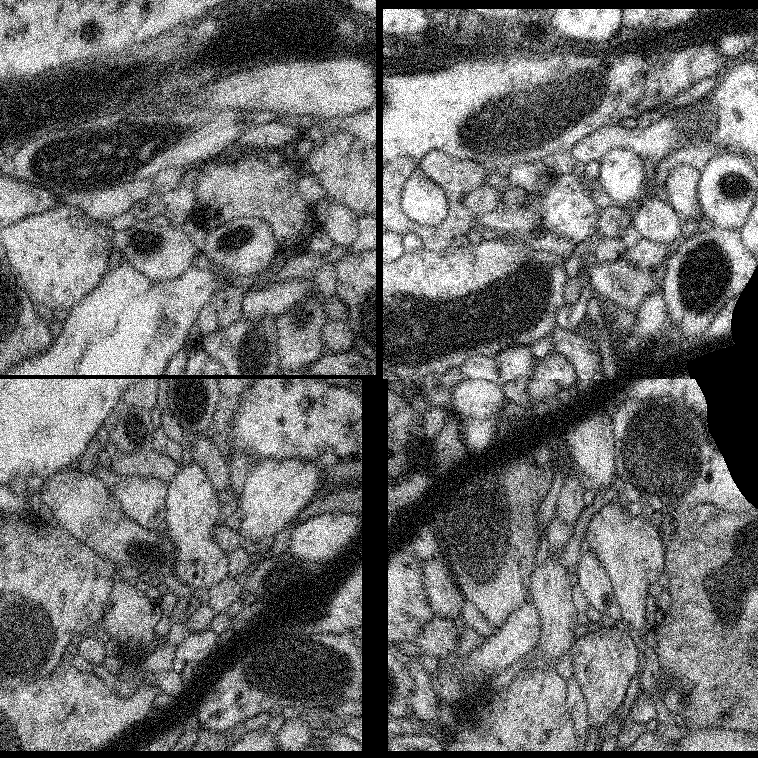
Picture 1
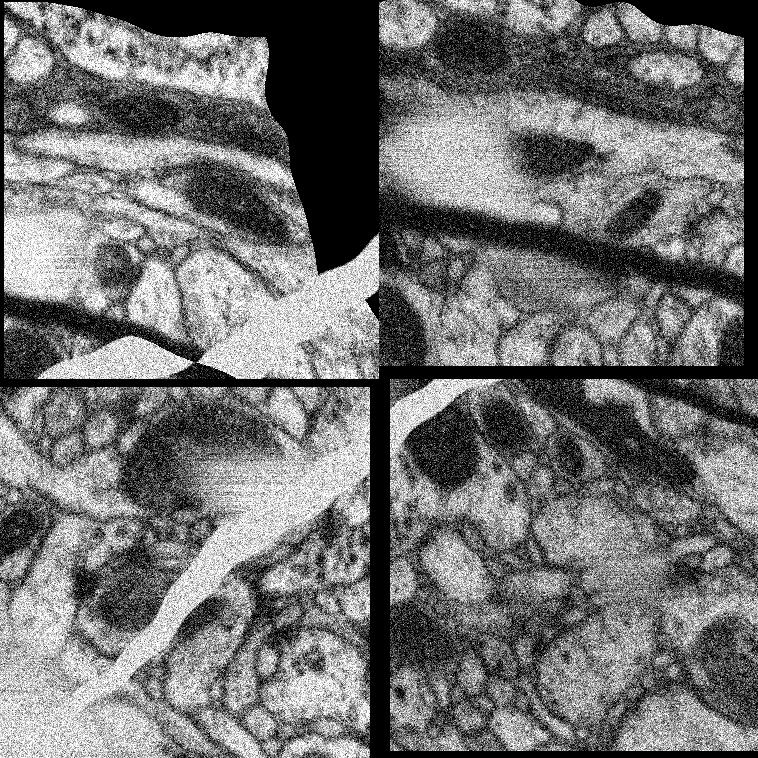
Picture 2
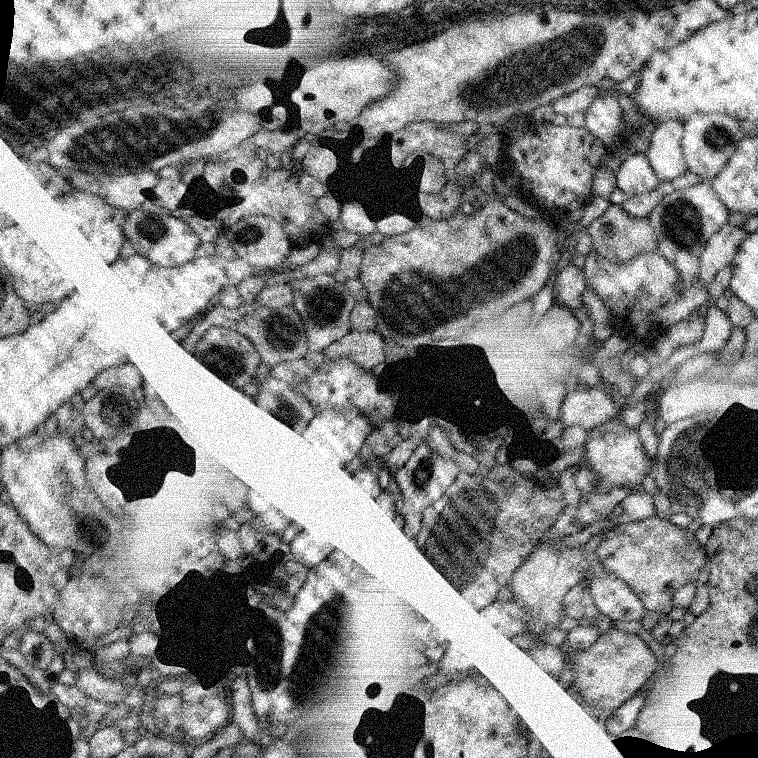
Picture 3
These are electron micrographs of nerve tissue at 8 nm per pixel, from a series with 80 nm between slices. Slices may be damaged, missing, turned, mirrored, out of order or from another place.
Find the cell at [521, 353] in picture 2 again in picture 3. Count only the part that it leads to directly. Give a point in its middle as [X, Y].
[557, 327]

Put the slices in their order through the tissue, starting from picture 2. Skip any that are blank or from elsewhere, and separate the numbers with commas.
2, 1, 3

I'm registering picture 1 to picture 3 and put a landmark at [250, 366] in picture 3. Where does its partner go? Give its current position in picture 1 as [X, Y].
[214, 401]

